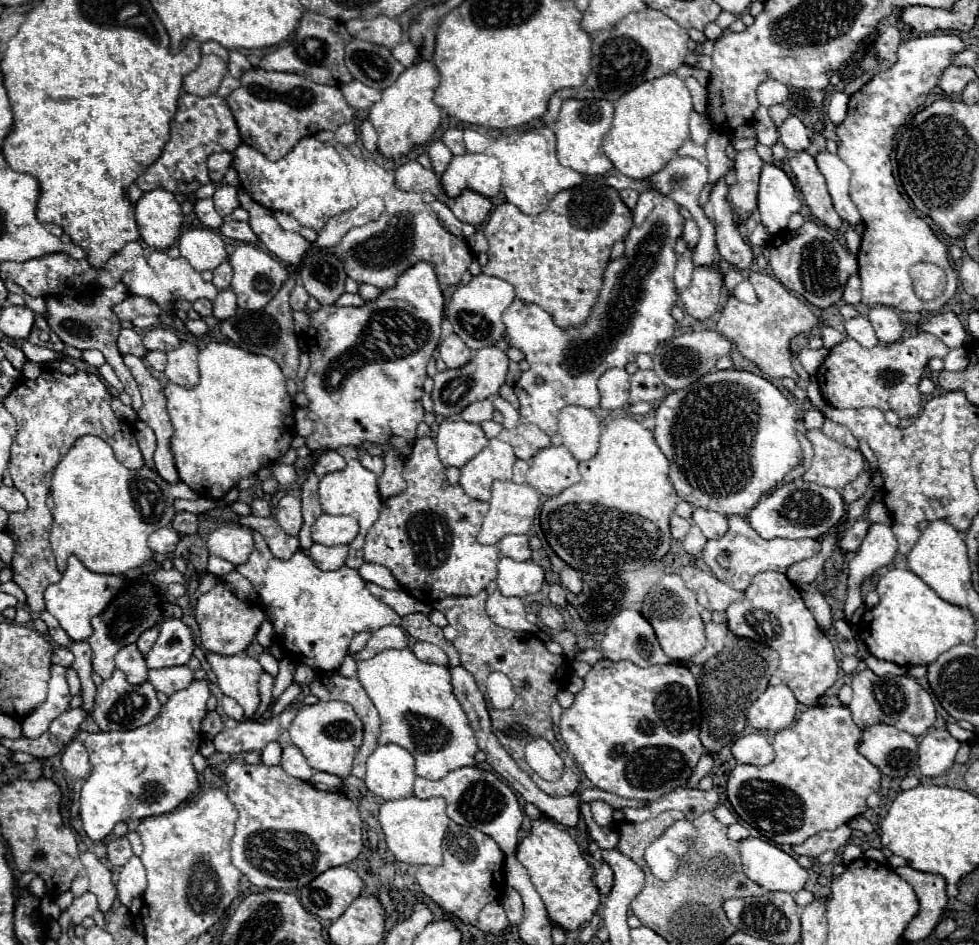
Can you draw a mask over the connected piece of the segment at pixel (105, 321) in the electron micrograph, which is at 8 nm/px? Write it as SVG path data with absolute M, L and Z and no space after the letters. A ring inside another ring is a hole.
M117 283L115 287L111 289L103 289L97 297L95 297L95 303L93 305L79 305L79 301L67 297L67 295L57 295L57 297L47 297L45 303L47 303L47 323L51 327L51 331L57 333L57 337L65 343L65 345L71 345L71 347L77 347L81 351L85 349L99 349L107 363L113 367L113 371L117 373L119 381L123 383L125 391L131 395L133 403L131 407L135 411L139 411L143 407L143 401L141 401L141 393L139 393L139 387L137 383L133 383L133 375L131 371L127 371L123 359L121 359L121 353L117 349L117 337L119 337L119 331L121 331L121 321L117 319L117 315L113 313L113 305L121 303L123 299L127 297L127 287L123 283Z

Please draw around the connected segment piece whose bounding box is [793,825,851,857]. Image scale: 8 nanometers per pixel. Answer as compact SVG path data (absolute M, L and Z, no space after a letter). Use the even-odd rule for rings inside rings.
M841 825L841 827L833 829L833 831L821 831L821 833L809 837L805 843L795 845L793 851L795 851L797 855L819 857L821 853L825 853L825 851L829 851L829 849L839 849L839 847L843 847L843 845L847 843L849 835L851 835L849 825Z

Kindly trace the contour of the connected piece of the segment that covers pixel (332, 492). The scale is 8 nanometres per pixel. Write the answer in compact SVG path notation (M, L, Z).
M341 447L339 451L345 453L347 467L343 471L335 471L331 475L325 475L319 481L319 499L321 499L323 513L327 513L327 515L349 515L349 517L355 517L359 521L359 533L355 540L349 544L349 554L345 563L351 569L359 569L365 563L363 559L365 535L367 535L369 527L379 519L381 497L379 497L379 487L377 487L377 475L359 463L357 449L355 447Z

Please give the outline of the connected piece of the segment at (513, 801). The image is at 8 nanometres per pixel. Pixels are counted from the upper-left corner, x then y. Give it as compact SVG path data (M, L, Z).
M461 767L451 771L447 777L439 781L431 781L425 777L415 779L415 791L419 799L429 799L429 797L443 797L447 801L447 815L467 827L475 827L483 831L485 835L491 835L495 843L499 843L501 851L505 855L515 853L517 849L517 831L523 821L523 811L519 807L519 801L511 787L501 781L495 773L483 771L479 767Z

